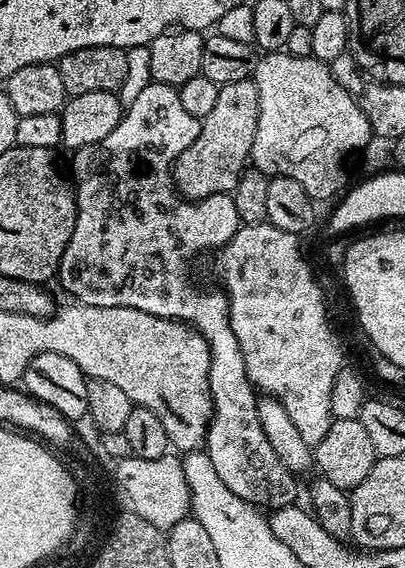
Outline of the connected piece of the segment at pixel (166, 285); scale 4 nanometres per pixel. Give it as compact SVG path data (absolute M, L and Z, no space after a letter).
M151 81L132 106L123 109L120 124L116 124L116 128L112 128L100 144L88 144L88 148L73 151L72 185L78 199L78 215L72 240L68 240L68 248L64 248L56 278L74 297L71 299L81 305L140 308L140 312L175 318L177 322L185 322L201 331L210 341L210 395L214 400L214 415L210 417L204 453L212 460L216 476L220 476L220 480L224 480L225 486L236 492L240 500L273 512L299 501L299 479L291 470L284 468L284 464L280 464L280 456L276 456L272 444L268 444L268 436L264 436L264 428L260 428L259 395L250 381L248 368L244 368L236 332L232 332L229 300L221 289L205 290L202 286L194 286L190 279L189 258L196 257L201 250L221 250L228 240L232 240L232 236L236 236L240 225L233 193L187 200L174 187L174 162L180 152L196 140L201 130L201 121L180 105L175 87Z

